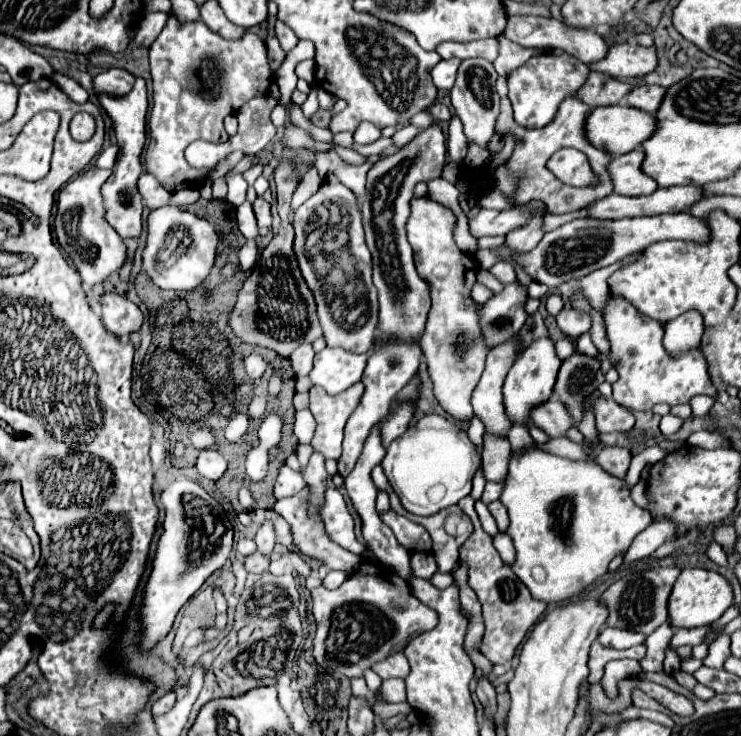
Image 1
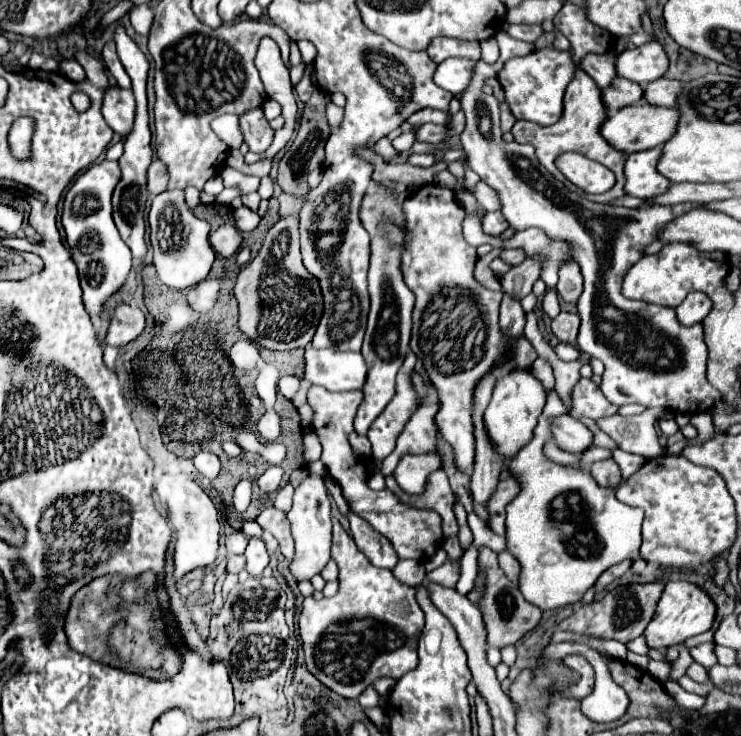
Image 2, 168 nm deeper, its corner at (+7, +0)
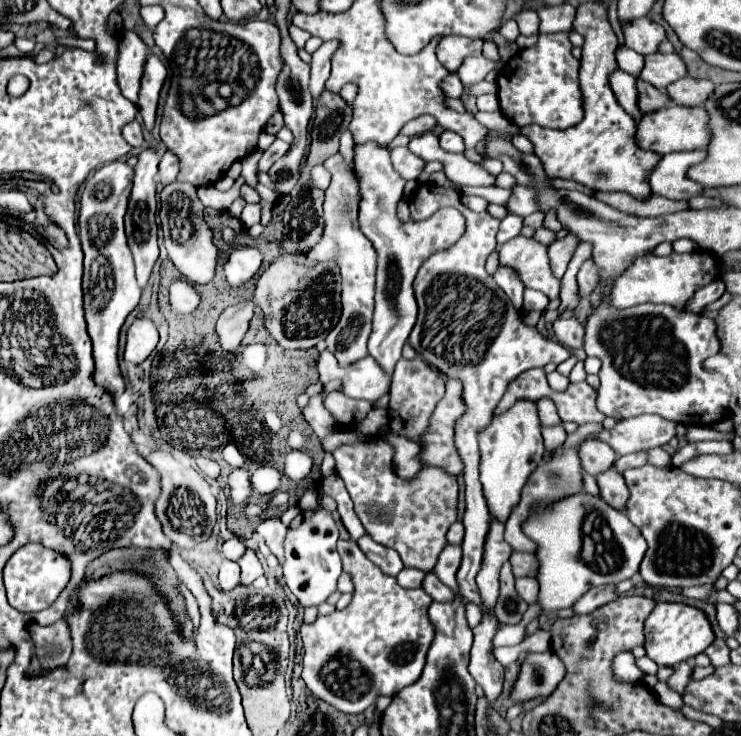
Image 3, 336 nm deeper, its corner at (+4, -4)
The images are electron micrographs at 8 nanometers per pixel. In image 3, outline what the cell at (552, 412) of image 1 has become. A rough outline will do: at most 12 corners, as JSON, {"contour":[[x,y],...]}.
{"contour":[[584,441],[584,471],[596,477],[614,467],[616,453],[602,441]]}

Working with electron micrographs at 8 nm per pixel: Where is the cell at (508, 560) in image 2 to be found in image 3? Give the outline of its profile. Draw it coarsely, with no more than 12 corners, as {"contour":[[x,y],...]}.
{"contour":[[516,579],[516,591],[532,605],[538,599],[538,581]]}

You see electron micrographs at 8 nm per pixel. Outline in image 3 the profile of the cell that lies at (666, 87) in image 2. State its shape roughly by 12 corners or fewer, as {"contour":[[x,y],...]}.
{"contour":[[684,77],[668,95],[676,105],[702,105],[714,91],[708,79]]}

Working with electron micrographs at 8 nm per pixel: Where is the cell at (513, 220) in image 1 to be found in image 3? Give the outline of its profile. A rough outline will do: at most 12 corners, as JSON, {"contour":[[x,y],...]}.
{"contour":[[512,213],[500,223],[498,245],[520,235],[524,217]]}

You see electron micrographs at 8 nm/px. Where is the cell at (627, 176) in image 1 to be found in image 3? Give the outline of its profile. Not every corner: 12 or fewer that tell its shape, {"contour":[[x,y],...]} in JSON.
{"contour":[[706,151],[668,153],[650,175],[652,193],[692,199],[704,187],[686,173]]}

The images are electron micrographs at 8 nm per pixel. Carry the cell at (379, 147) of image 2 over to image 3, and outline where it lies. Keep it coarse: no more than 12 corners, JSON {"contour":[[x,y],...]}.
{"contour":[[396,147],[392,167],[402,179],[418,179],[424,161],[408,147]]}

